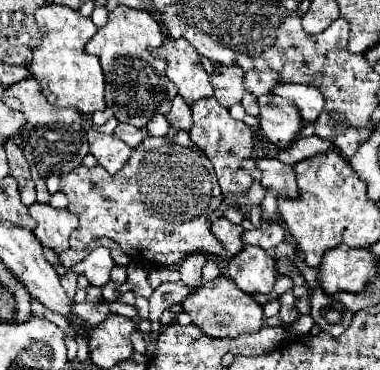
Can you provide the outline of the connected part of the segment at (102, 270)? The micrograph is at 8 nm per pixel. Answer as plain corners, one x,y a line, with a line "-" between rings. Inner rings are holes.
96,247
84,261
76,263
74,267
70,269
63,265
54,265
54,270
59,276
66,274
69,271
76,273
76,275
84,275
90,285
96,285
96,287
102,287
110,281
110,271
114,267
114,261
110,257
110,251
106,247

